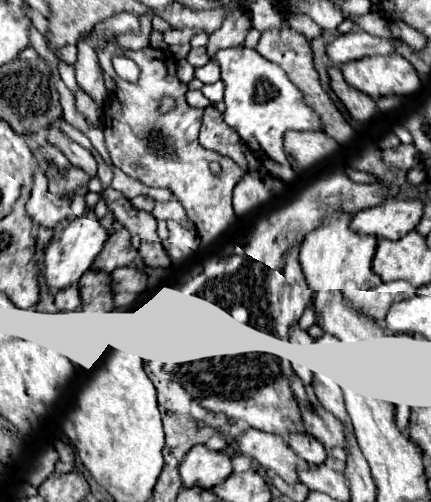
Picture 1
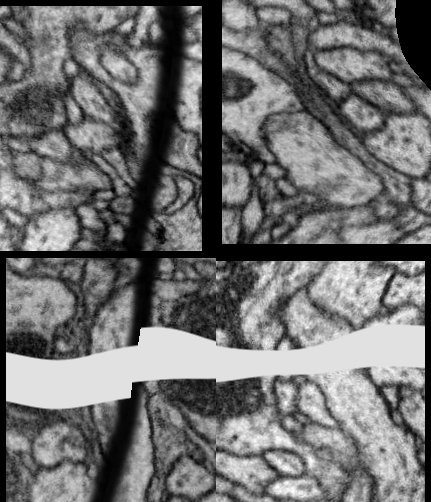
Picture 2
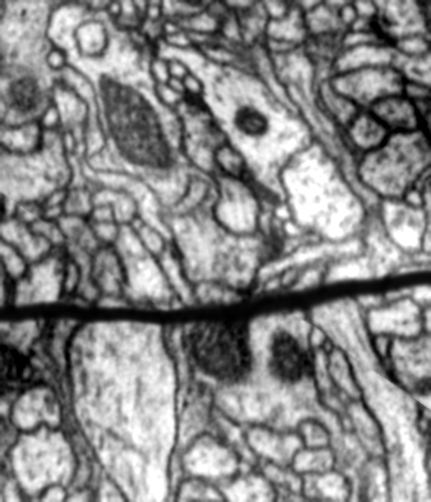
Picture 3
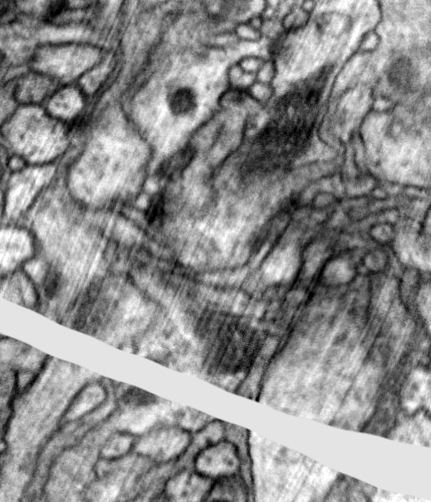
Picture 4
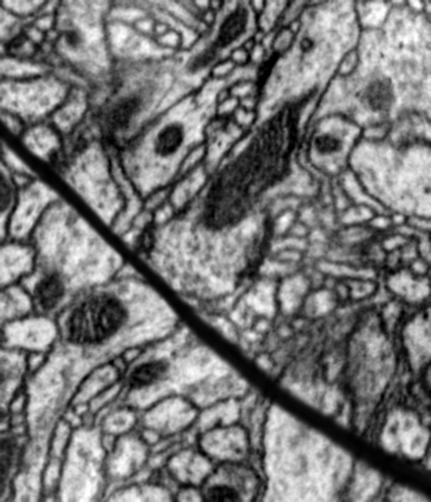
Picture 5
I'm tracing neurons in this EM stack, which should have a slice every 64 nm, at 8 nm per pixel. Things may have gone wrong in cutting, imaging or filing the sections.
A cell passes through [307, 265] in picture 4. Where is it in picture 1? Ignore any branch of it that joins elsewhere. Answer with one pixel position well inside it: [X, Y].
[150, 246]

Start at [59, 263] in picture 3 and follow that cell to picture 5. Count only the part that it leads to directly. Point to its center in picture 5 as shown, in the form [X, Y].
[413, 288]

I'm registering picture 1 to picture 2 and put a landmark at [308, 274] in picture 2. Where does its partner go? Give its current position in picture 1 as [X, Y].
[294, 229]

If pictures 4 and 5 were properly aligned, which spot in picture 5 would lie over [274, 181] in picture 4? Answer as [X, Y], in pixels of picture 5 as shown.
[245, 211]

